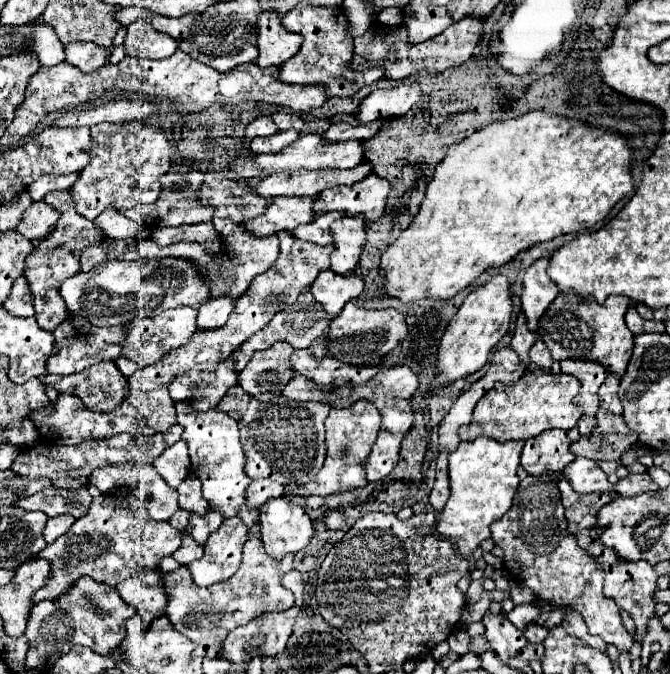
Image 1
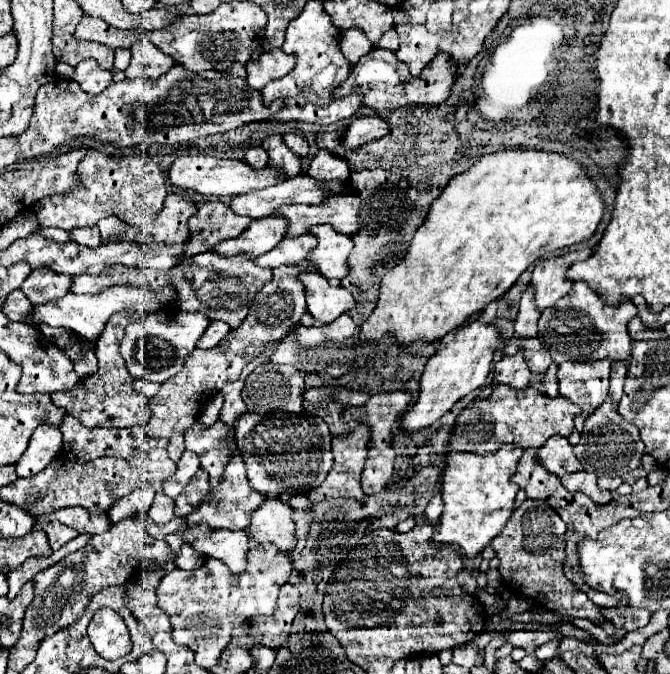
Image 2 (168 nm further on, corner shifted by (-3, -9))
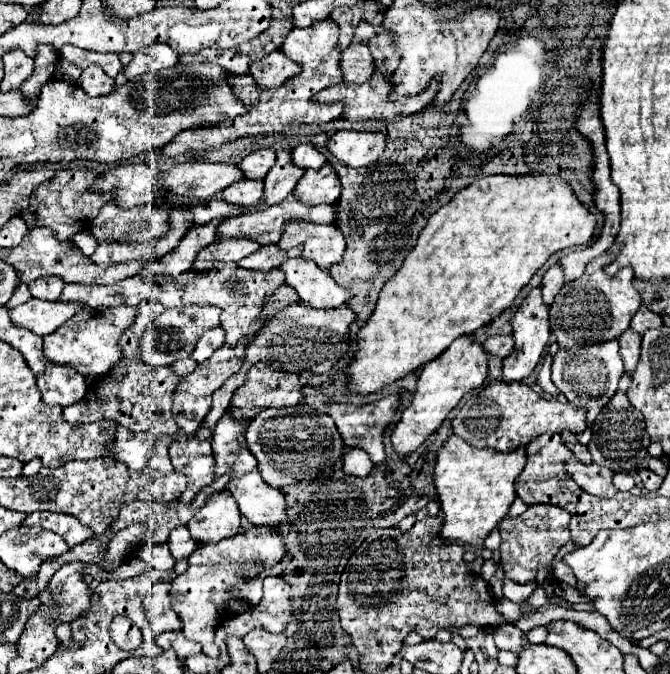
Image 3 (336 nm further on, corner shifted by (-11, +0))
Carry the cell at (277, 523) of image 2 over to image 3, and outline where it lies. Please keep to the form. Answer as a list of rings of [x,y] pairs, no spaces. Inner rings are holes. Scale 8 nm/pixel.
[[[258,470],[244,474],[242,478],[230,480],[230,494],[234,496],[240,512],[254,524],[266,528],[278,528],[286,522],[286,500],[284,494],[260,478]]]

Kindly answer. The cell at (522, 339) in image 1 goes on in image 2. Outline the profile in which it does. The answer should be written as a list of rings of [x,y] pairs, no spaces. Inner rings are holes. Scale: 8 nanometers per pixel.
[[[530,285],[520,301],[520,311],[516,317],[516,335],[518,337],[536,337],[536,325],[540,319],[540,309],[534,301],[534,287]]]

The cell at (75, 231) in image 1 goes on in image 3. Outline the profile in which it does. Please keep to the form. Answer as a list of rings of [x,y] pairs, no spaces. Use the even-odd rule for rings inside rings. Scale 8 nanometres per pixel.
[[[44,276],[42,280],[34,280],[32,284],[28,284],[28,288],[34,298],[58,300],[58,296],[64,288],[64,280],[60,280],[60,276]]]

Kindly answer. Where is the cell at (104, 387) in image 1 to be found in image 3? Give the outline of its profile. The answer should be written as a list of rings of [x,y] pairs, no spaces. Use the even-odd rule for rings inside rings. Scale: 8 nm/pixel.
[[[144,300],[138,304],[134,322],[120,336],[120,348],[124,352],[124,360],[112,366],[108,374],[98,376],[90,382],[88,392],[80,404],[64,408],[64,420],[68,422],[96,422],[96,420],[114,420],[136,432],[152,432],[152,434],[174,434],[178,426],[172,418],[172,394],[178,384],[178,376],[170,372],[170,366],[148,366],[138,356],[138,342],[146,326],[156,320],[156,316],[164,310],[156,300]]]

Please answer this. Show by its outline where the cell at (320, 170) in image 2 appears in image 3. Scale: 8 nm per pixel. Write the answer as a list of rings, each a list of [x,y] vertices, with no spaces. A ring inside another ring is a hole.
[[[324,164],[324,168],[306,170],[304,178],[296,184],[294,194],[300,200],[314,206],[314,204],[322,204],[322,202],[334,204],[340,198],[340,190],[342,190],[340,178],[334,172],[332,164]]]

